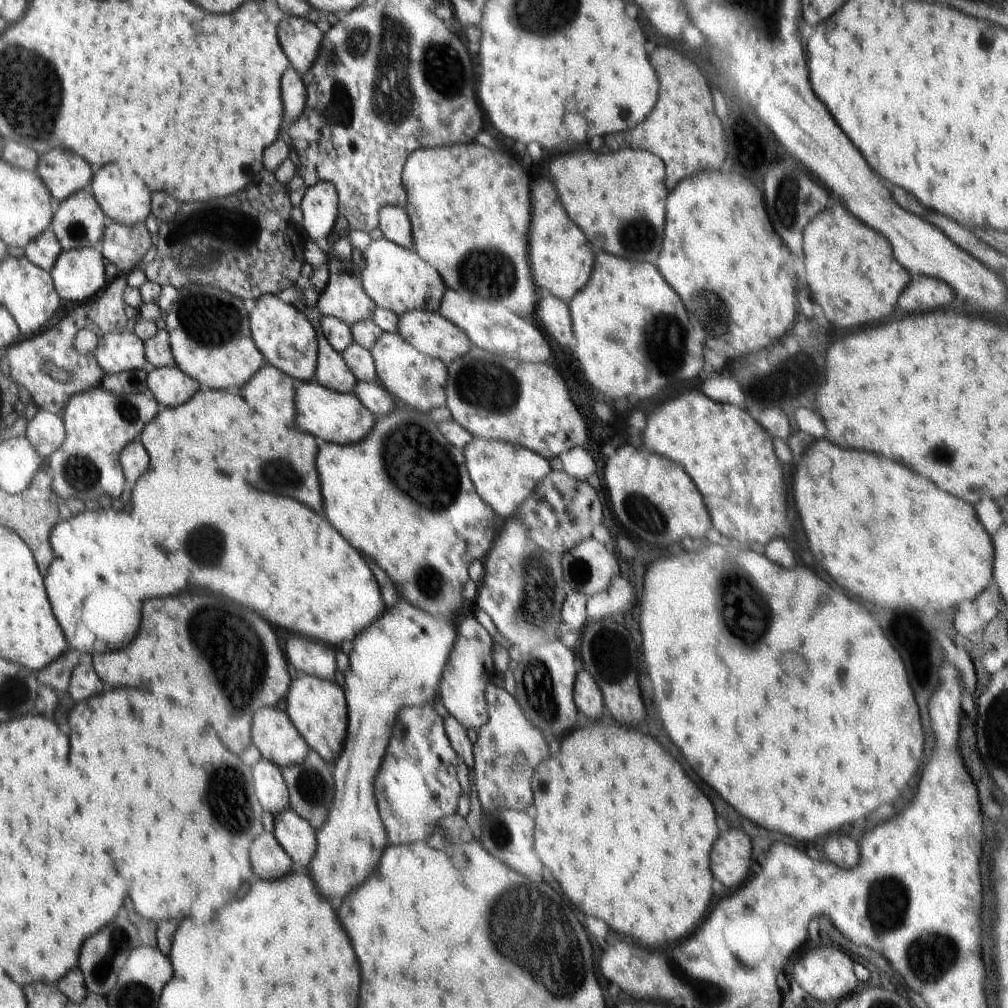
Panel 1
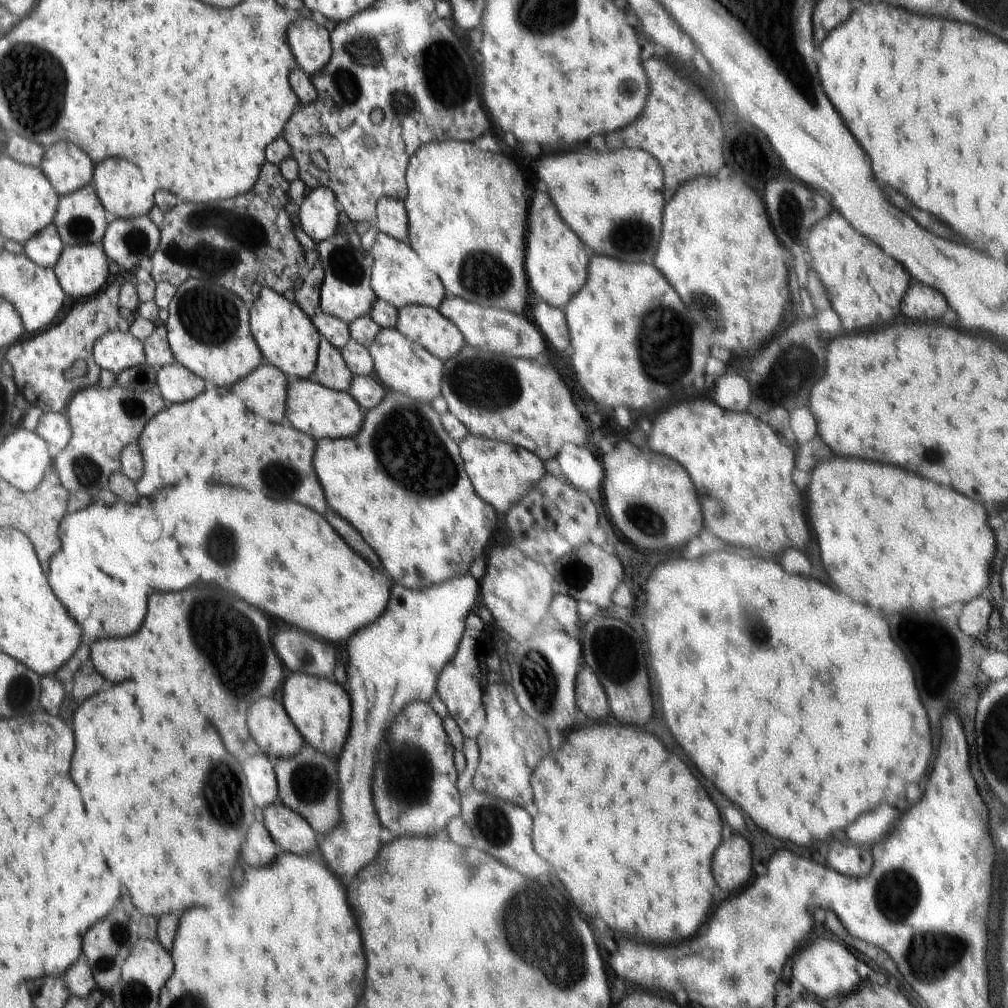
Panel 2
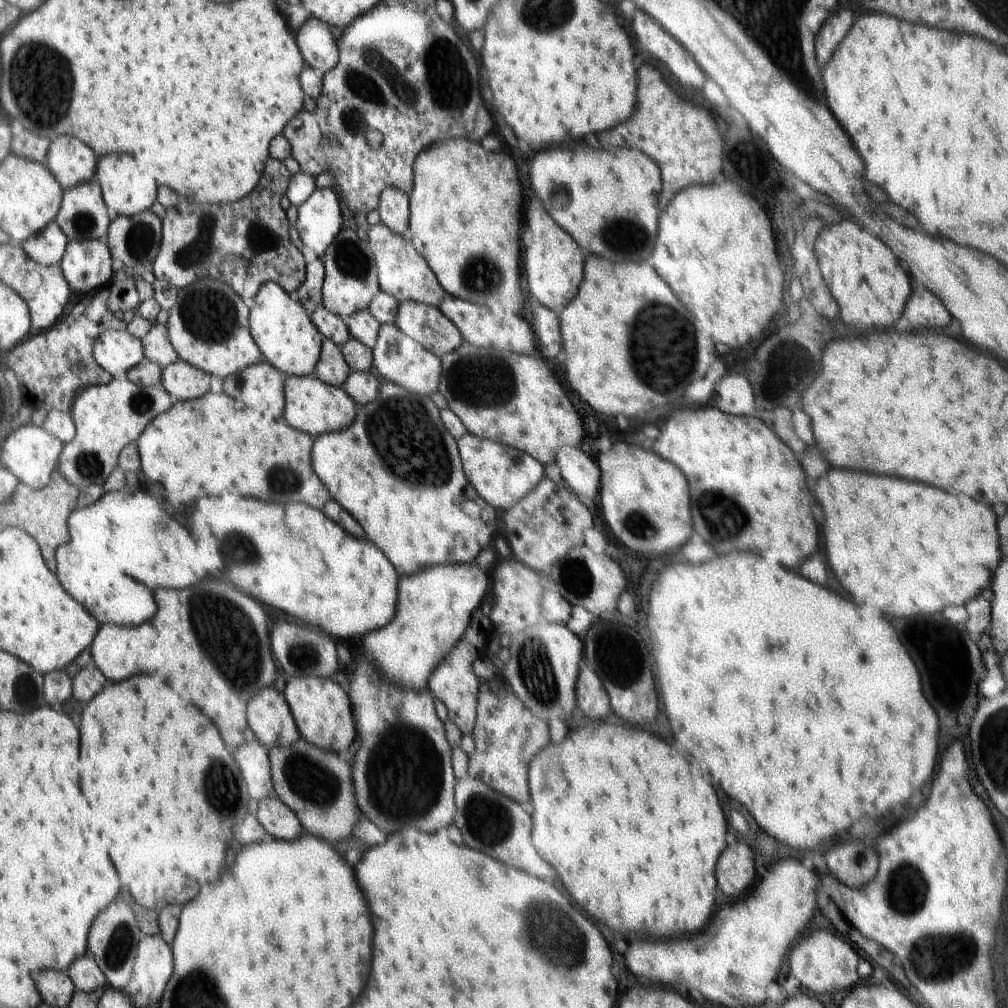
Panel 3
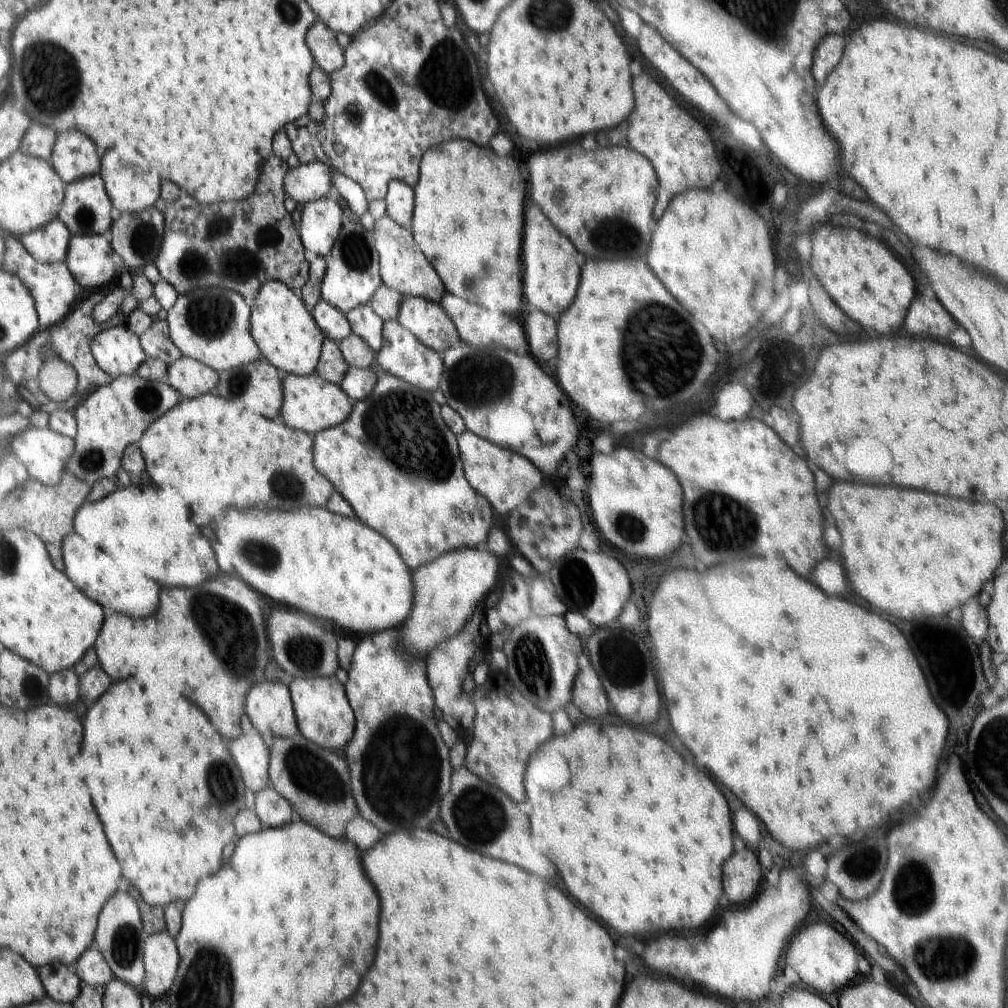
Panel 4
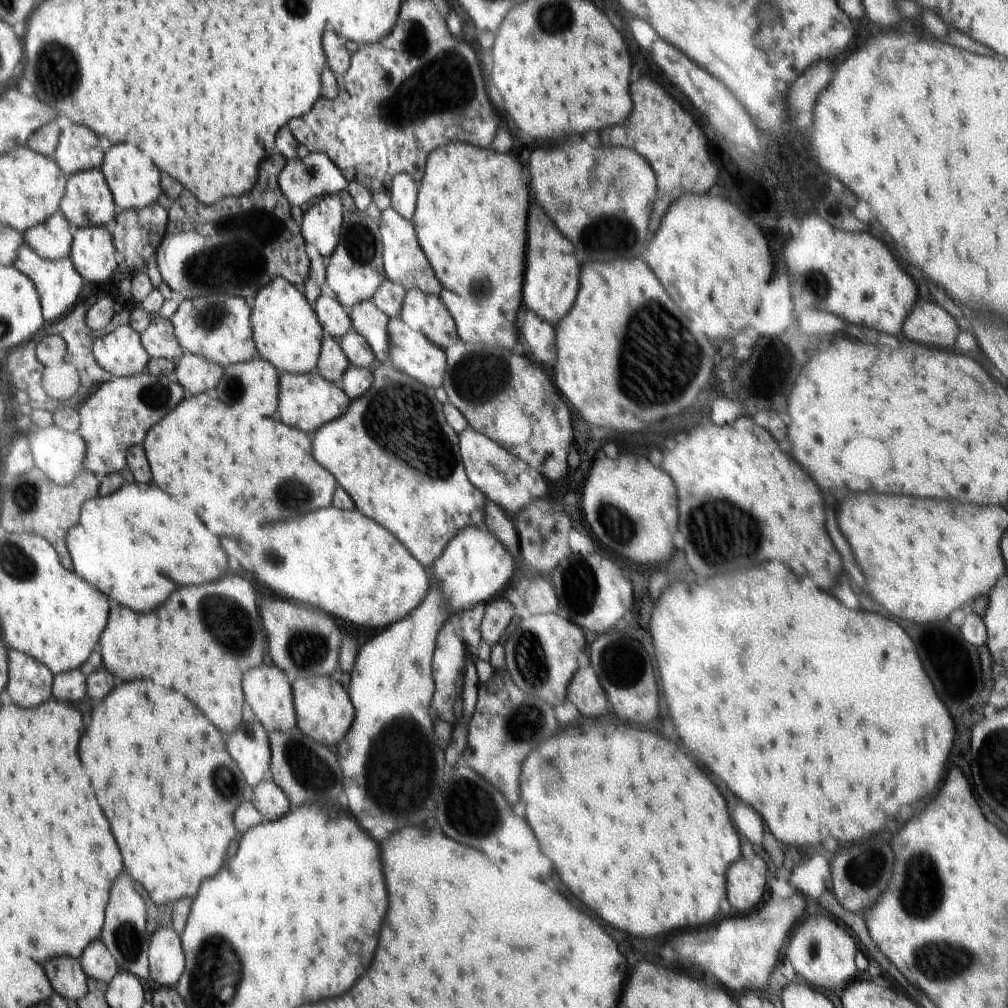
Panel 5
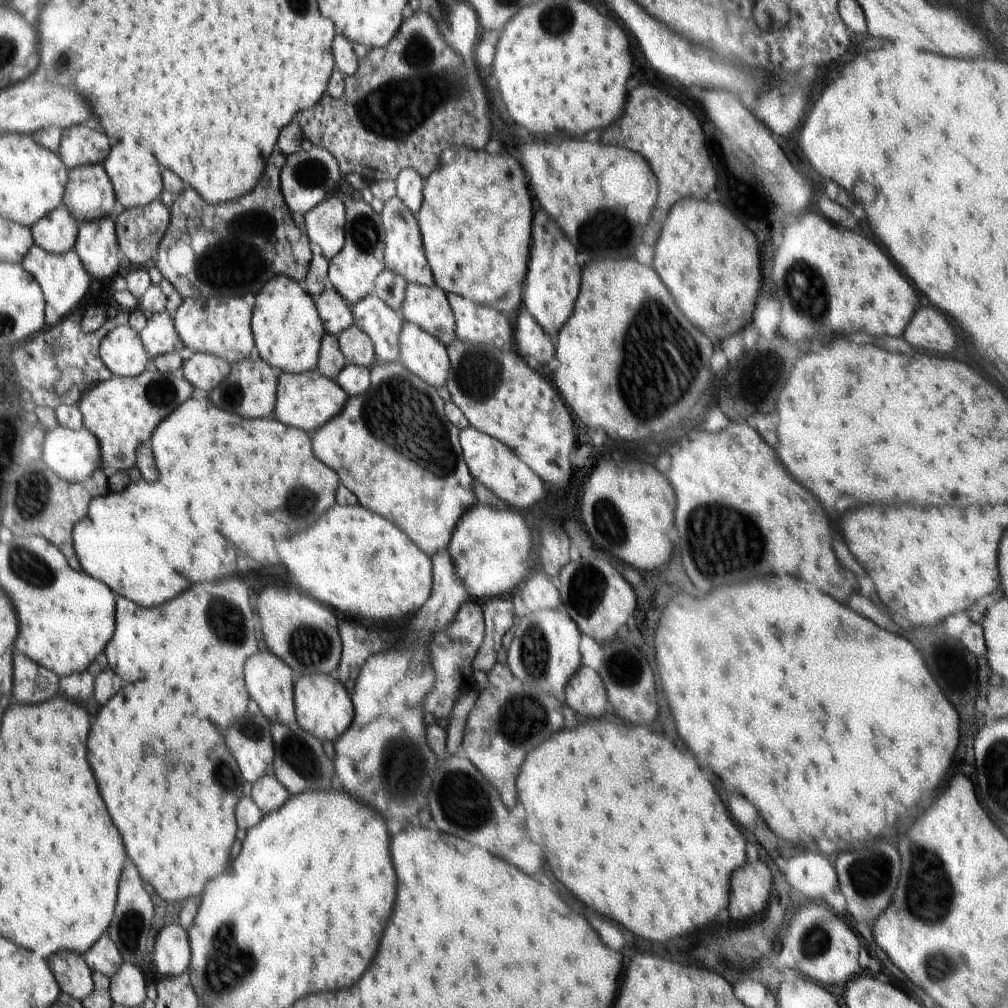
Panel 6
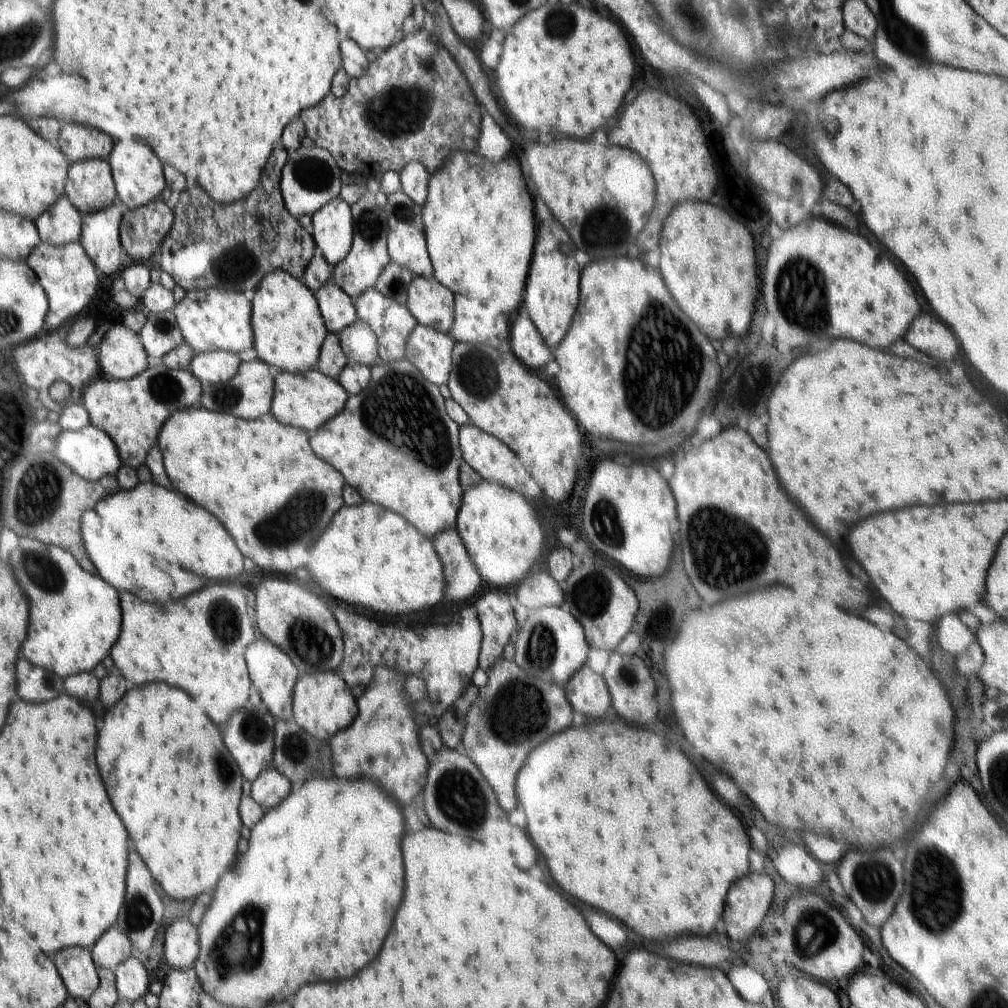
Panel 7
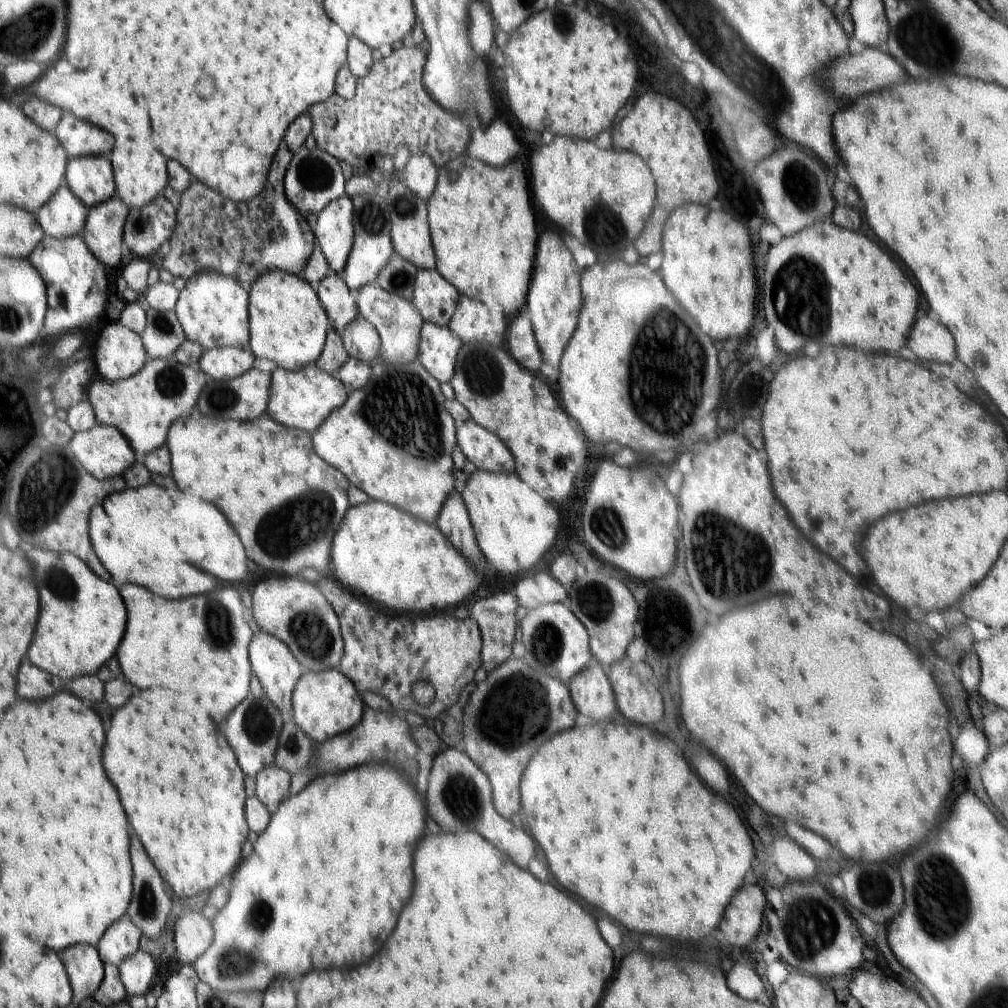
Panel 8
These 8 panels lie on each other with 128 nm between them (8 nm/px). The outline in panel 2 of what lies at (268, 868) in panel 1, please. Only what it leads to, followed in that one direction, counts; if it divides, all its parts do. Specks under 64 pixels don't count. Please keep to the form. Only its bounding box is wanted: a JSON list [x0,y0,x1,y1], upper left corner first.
[243,820,281,867]

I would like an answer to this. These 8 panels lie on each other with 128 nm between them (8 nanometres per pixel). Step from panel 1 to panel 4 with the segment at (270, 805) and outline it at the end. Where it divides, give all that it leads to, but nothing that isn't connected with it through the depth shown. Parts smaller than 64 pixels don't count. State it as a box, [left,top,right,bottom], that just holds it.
[230,713,270,792]

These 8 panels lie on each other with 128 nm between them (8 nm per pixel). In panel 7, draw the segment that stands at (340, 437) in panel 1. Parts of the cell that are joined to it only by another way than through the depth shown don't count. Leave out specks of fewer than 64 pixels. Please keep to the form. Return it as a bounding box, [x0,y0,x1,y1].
[270,368,348,435]

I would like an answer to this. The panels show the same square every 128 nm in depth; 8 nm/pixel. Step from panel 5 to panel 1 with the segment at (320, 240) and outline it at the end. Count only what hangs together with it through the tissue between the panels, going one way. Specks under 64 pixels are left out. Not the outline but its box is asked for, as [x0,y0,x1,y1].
[300,182,339,241]

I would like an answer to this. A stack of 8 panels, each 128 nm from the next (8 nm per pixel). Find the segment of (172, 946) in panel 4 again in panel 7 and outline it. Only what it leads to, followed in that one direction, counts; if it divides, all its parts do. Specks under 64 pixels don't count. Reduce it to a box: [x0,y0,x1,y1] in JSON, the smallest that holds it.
[164,917,200,970]

